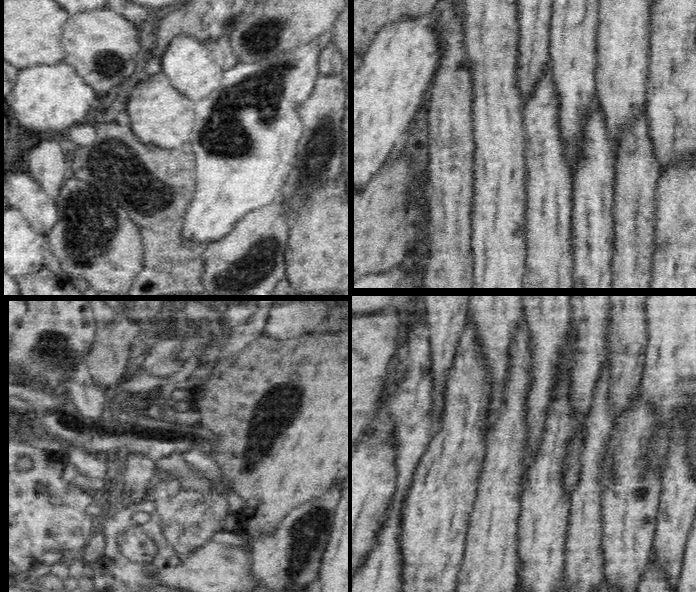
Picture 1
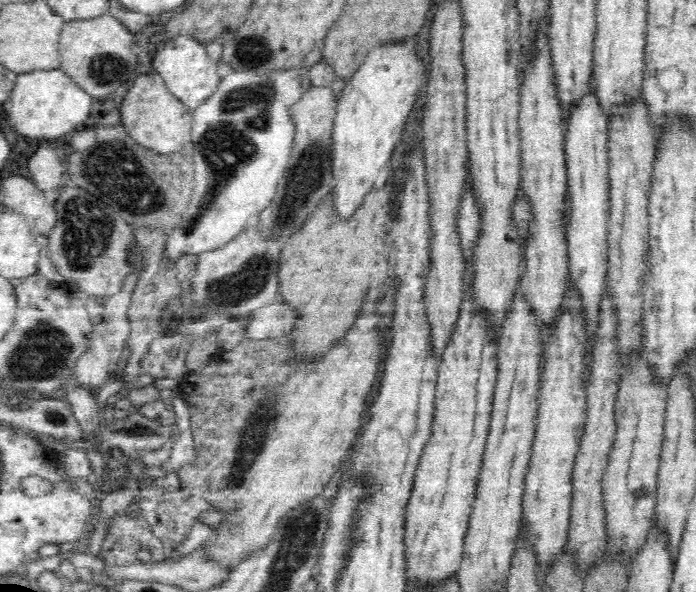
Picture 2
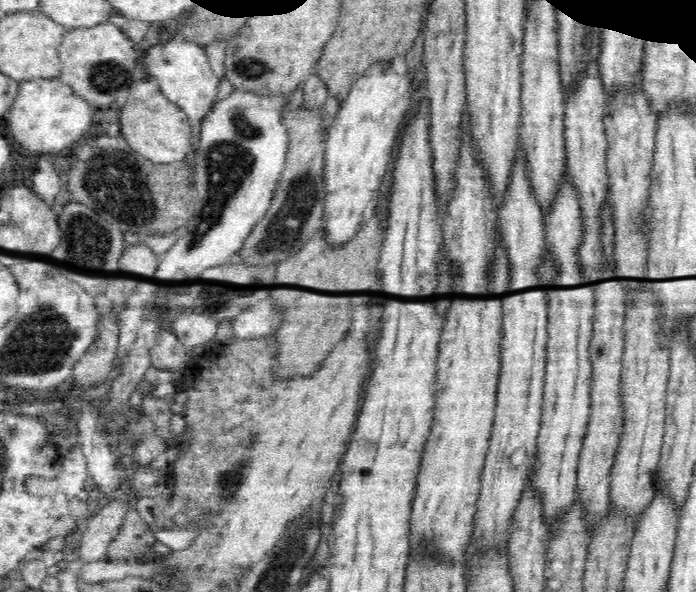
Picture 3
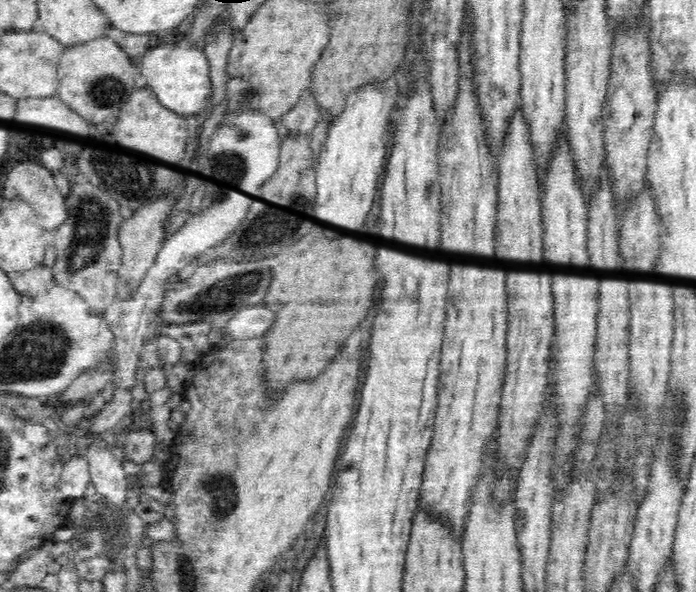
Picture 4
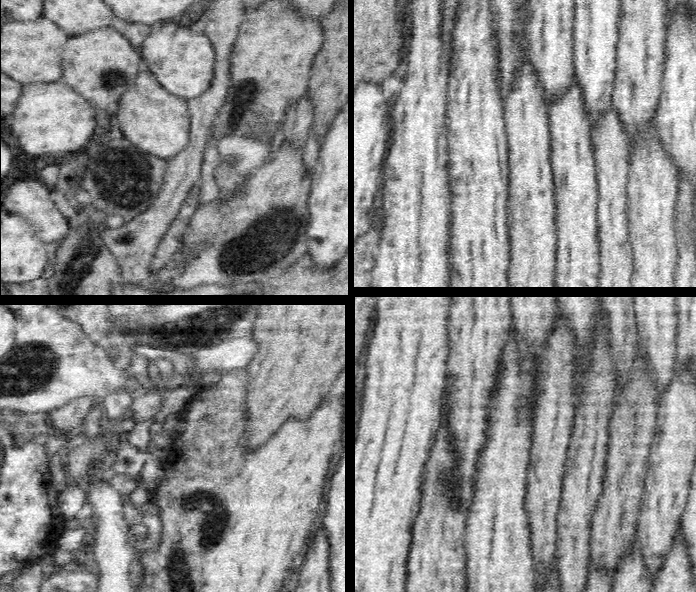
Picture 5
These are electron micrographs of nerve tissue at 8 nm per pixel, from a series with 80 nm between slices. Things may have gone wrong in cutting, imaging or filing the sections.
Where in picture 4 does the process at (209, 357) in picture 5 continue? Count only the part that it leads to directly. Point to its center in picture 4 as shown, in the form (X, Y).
(252, 321)

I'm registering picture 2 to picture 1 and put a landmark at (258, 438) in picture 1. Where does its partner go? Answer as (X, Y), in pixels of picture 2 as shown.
(250, 434)

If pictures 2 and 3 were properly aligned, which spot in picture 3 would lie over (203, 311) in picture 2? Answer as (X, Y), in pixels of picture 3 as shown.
(204, 299)

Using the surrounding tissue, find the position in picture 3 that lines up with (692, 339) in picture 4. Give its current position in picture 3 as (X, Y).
(690, 343)

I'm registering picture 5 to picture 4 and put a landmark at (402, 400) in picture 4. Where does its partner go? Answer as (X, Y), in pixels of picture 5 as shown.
(405, 413)

